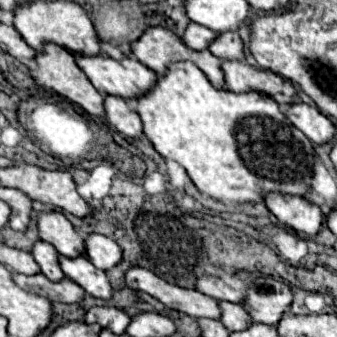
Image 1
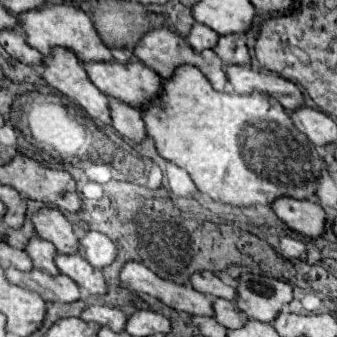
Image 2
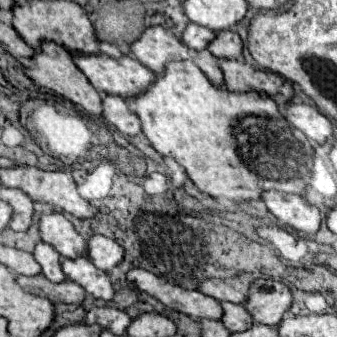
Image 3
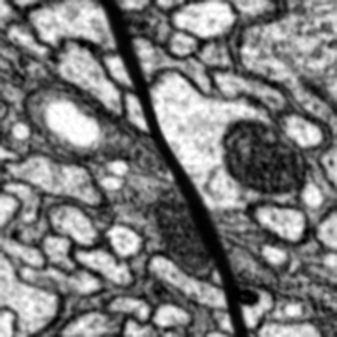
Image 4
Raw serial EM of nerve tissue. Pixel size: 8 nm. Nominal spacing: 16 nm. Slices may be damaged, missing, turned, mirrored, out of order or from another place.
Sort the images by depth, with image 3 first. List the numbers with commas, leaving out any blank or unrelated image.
3, 1, 4, 2

